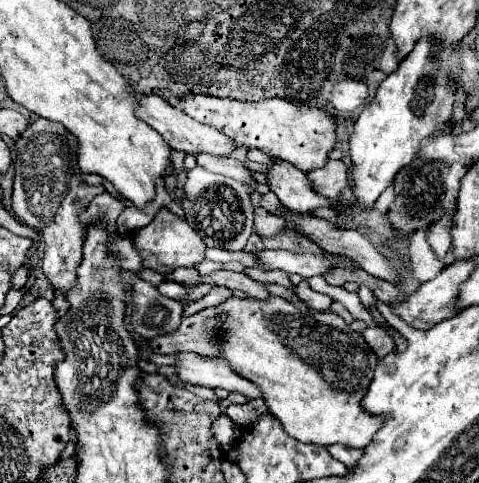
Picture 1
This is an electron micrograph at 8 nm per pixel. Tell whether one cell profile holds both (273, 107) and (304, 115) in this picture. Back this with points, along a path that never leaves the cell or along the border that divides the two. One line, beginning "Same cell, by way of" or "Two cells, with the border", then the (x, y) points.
Same cell, by way of (289, 122)

